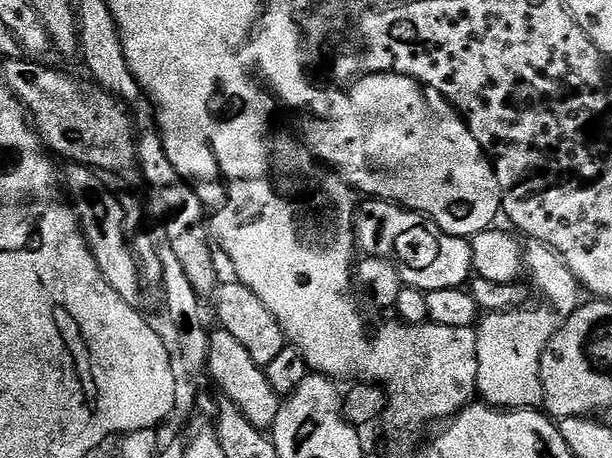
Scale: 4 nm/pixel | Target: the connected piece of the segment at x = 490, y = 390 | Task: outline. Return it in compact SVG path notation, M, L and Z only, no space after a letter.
M535 241L529 242L524 247L524 262L527 270L532 271L531 286L544 294L544 299L548 303L552 303L552 307L560 316L556 316L554 312L547 311L544 307L529 306L527 309L517 309L508 311L505 315L489 315L485 314L479 320L478 326L475 328L476 348L478 349L478 381L476 382L476 390L479 398L487 406L493 409L532 409L543 400L542 381L540 380L540 358L546 349L546 345L552 340L552 334L556 328L560 326L561 317L567 317L576 312L582 306L582 288L580 282L574 277L574 273L570 273L570 269L554 254L546 245Z

